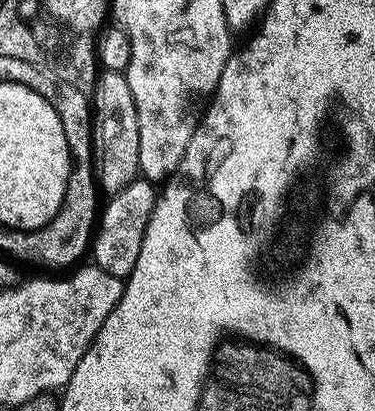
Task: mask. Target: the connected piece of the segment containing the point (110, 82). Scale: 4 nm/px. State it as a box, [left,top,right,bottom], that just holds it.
[91,69,143,195]

